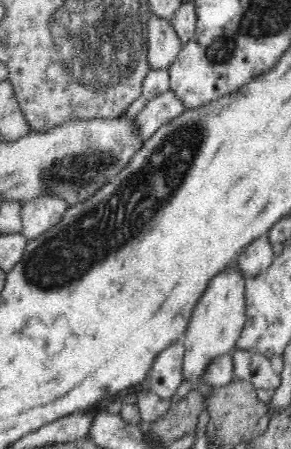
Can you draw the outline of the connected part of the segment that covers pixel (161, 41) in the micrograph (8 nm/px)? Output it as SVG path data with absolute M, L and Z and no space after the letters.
M150 14L147 20L147 61L151 70L169 68L183 45L168 20Z

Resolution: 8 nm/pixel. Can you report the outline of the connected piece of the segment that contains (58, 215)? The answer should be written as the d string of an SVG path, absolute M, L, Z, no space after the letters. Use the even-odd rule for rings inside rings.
M57 193L34 197L21 206L21 233L29 241L58 224L68 209L68 203Z

